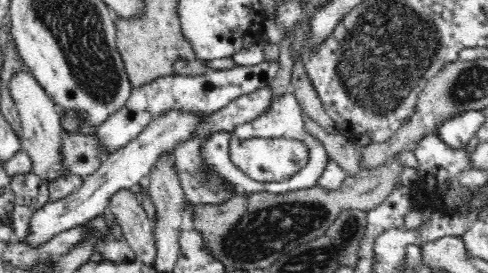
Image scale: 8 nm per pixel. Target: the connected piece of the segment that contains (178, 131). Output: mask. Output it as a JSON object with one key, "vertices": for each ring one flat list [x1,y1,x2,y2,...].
{"vertices":[[171,110,162,116,154,117,135,141,131,141,117,153,109,155,97,171,85,177,83,185,75,193,55,203,48,202,44,207,35,211,33,217,29,219,29,233,23,237,22,241,29,248,38,248,55,237,55,234,59,235,62,231,85,226,93,218,106,215,113,195,119,193,121,189,130,190,136,184,145,181,157,159,163,153,172,152,178,144,190,139,197,132,197,125,202,118,203,114,187,114,179,110]]}

